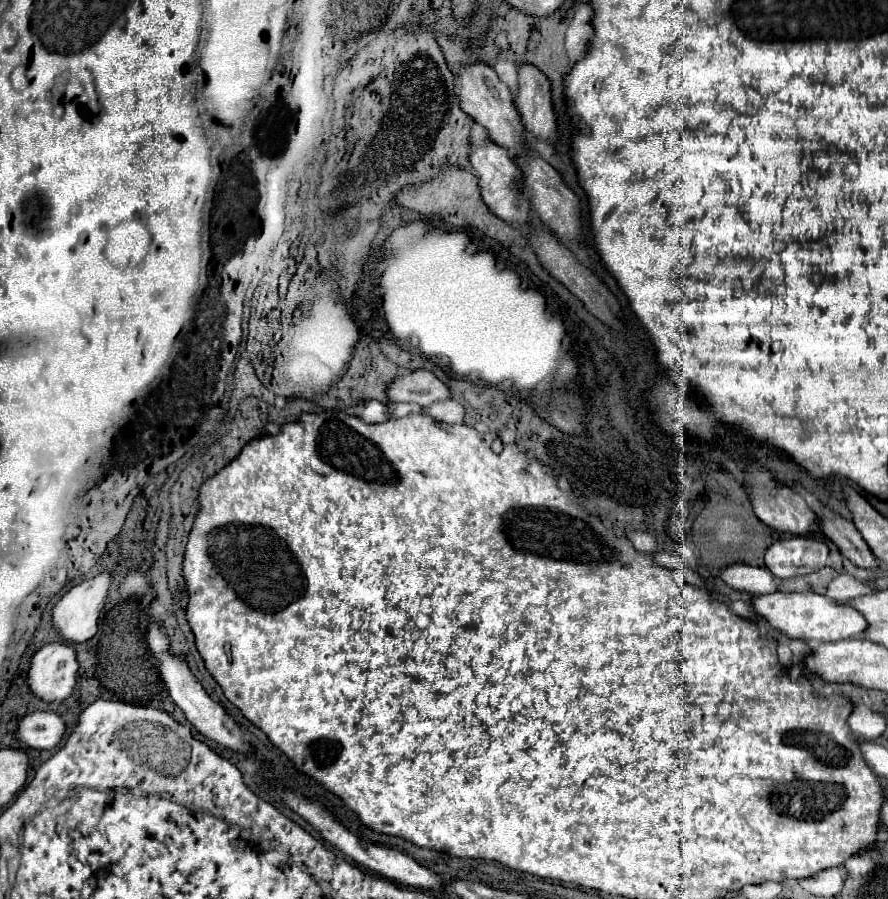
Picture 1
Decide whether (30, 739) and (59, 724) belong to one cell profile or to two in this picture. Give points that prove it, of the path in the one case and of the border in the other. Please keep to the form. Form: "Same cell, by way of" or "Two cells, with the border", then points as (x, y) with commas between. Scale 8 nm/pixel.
Same cell, by way of (43, 734)

